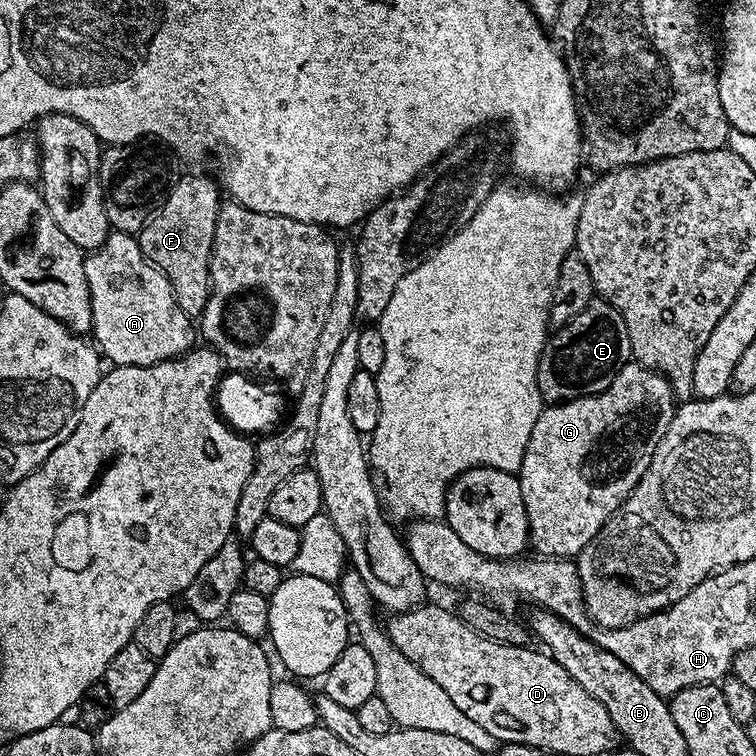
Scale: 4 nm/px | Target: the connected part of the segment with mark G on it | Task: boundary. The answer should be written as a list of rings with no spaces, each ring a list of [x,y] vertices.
[[[635,362],[626,365],[605,392],[541,407],[538,422],[534,422],[534,430],[530,430],[530,442],[526,442],[526,454],[518,473],[528,519],[528,538],[541,557],[580,555],[598,530],[623,506],[642,474],[646,474],[646,466],[650,466],[654,450],[658,442],[662,442],[677,407],[668,379]]]

